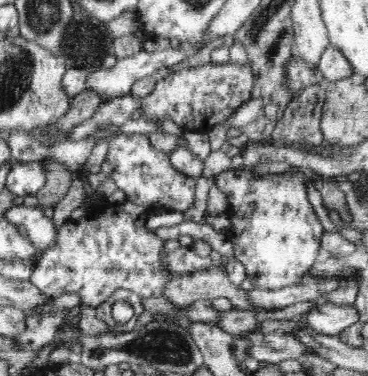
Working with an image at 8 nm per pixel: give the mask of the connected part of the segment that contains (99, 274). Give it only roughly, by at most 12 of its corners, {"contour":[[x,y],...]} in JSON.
{"contour":[[140,133],[108,140],[125,192],[57,230],[30,281],[96,307],[161,296],[151,207],[195,204],[196,178]]}

